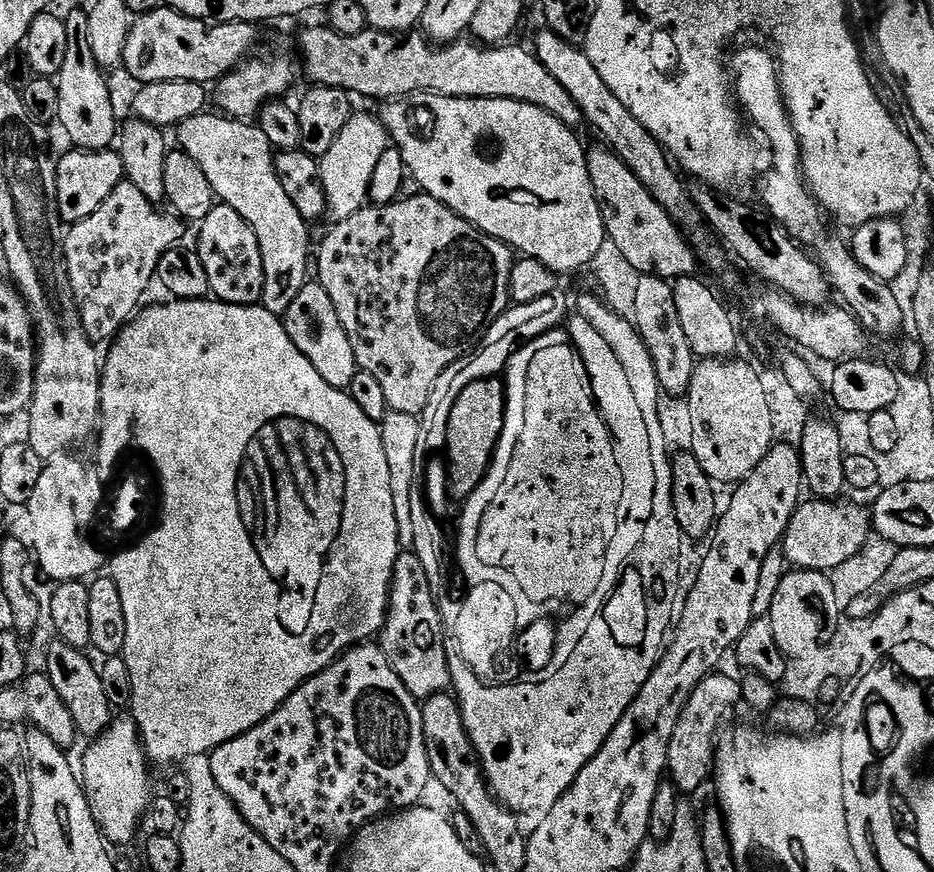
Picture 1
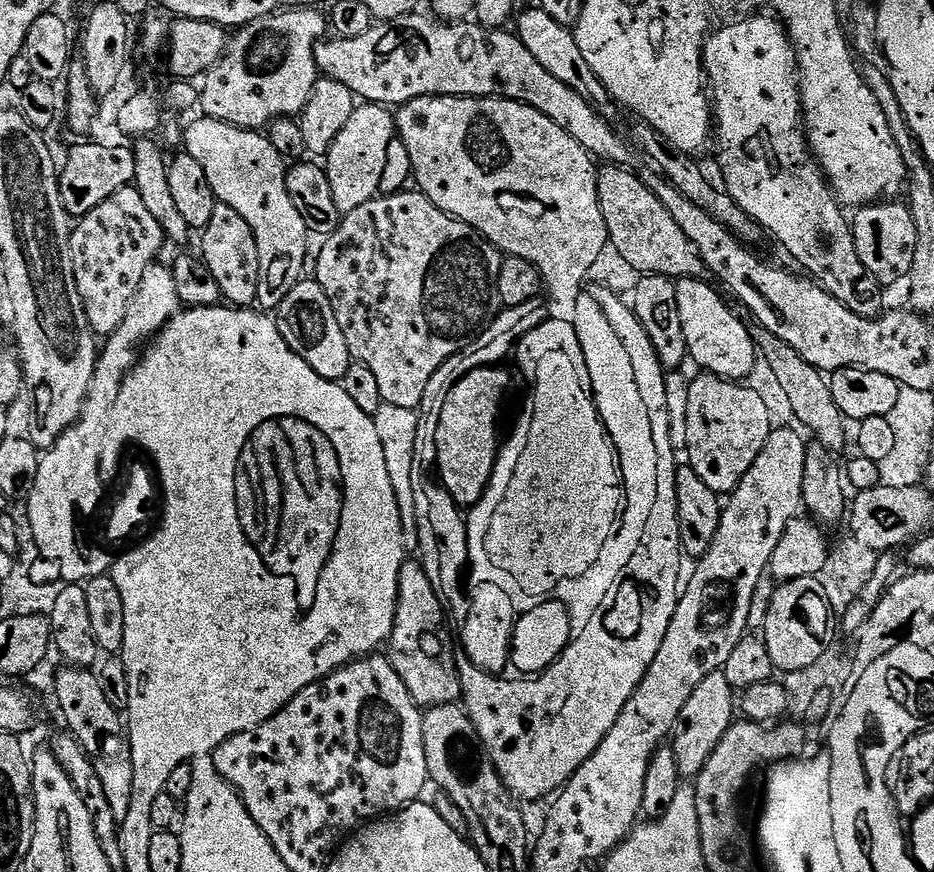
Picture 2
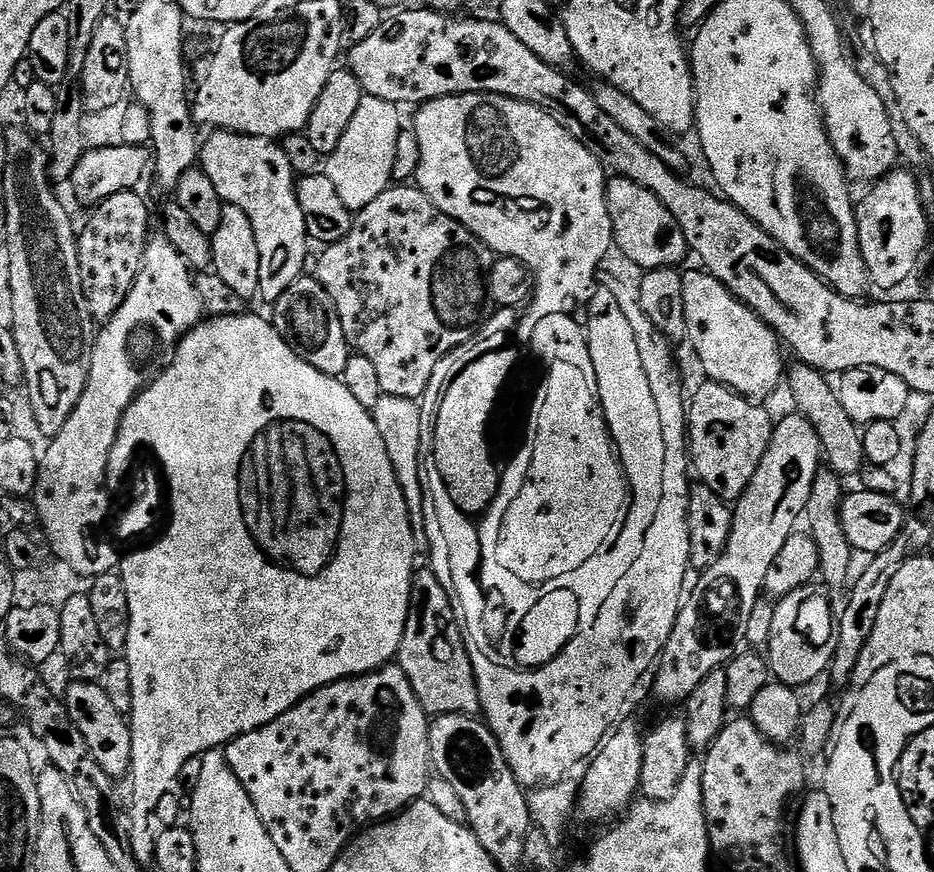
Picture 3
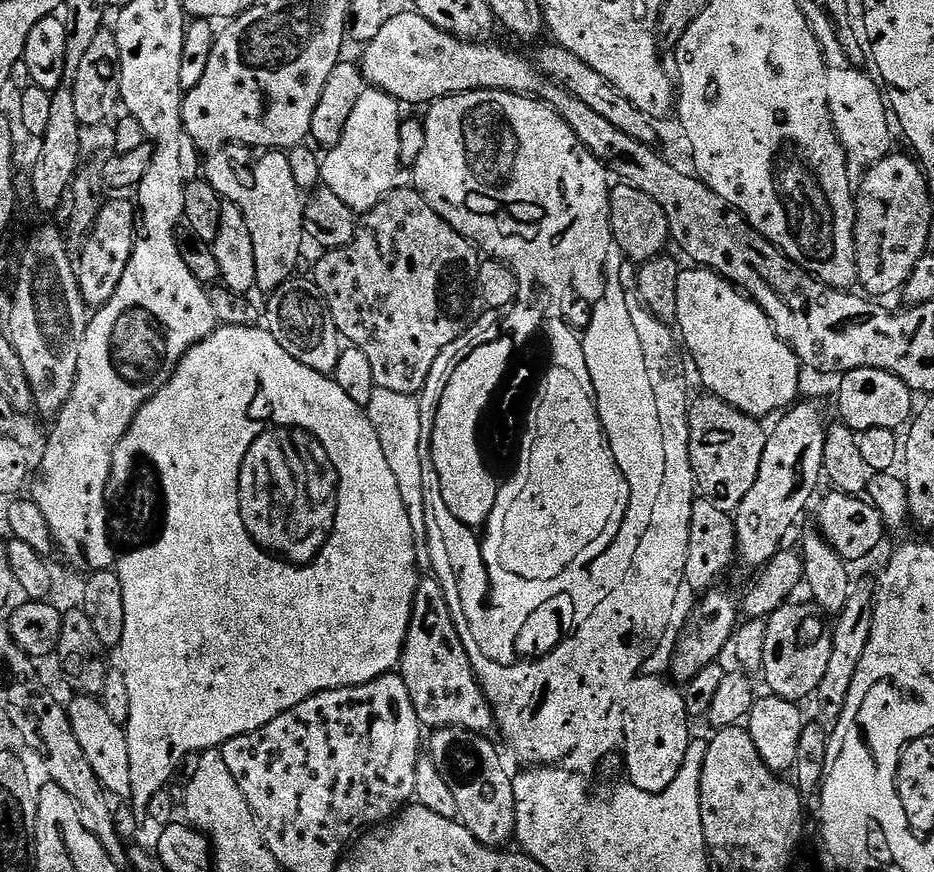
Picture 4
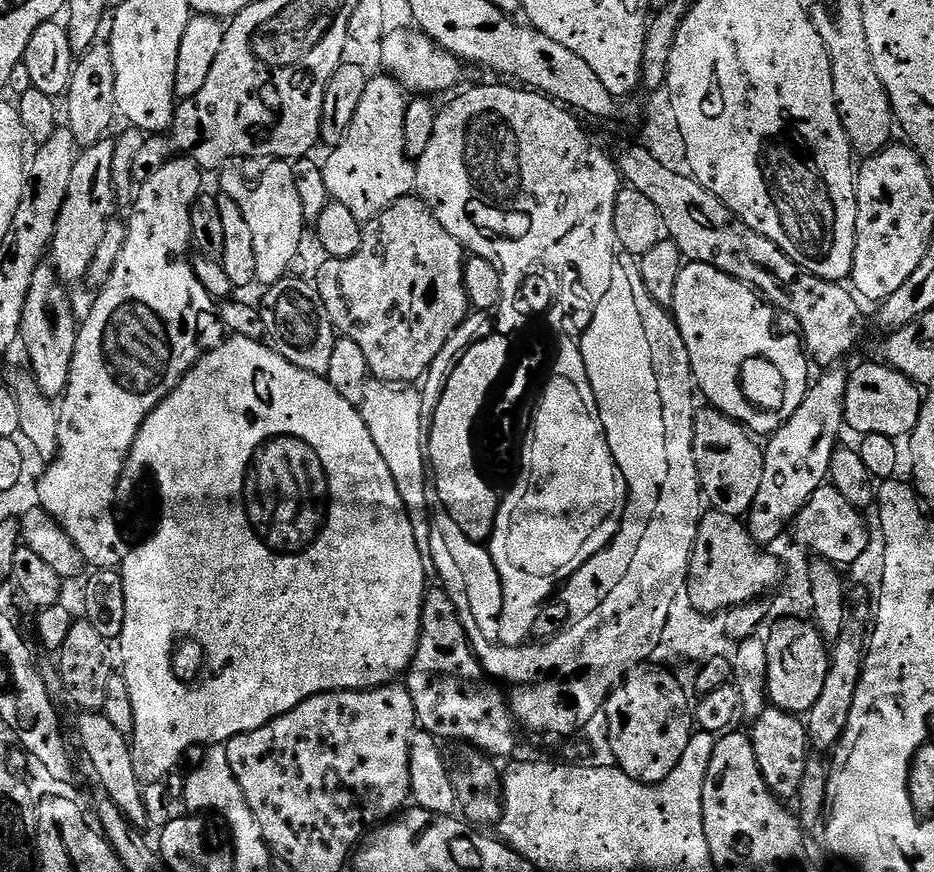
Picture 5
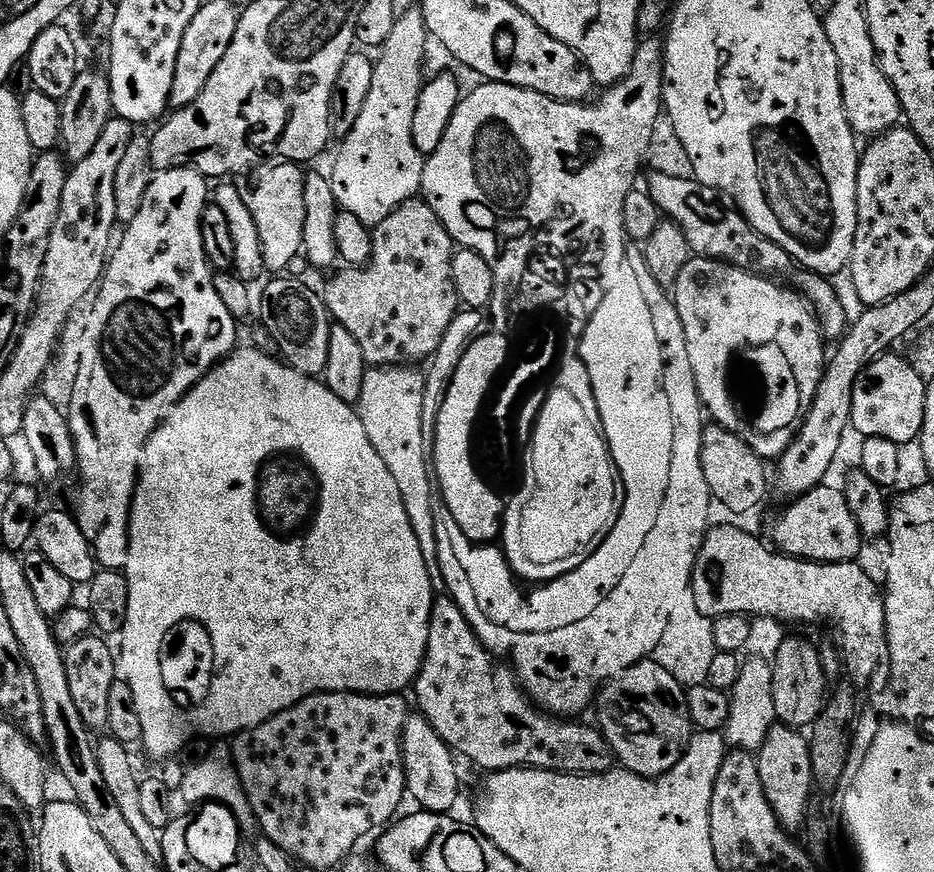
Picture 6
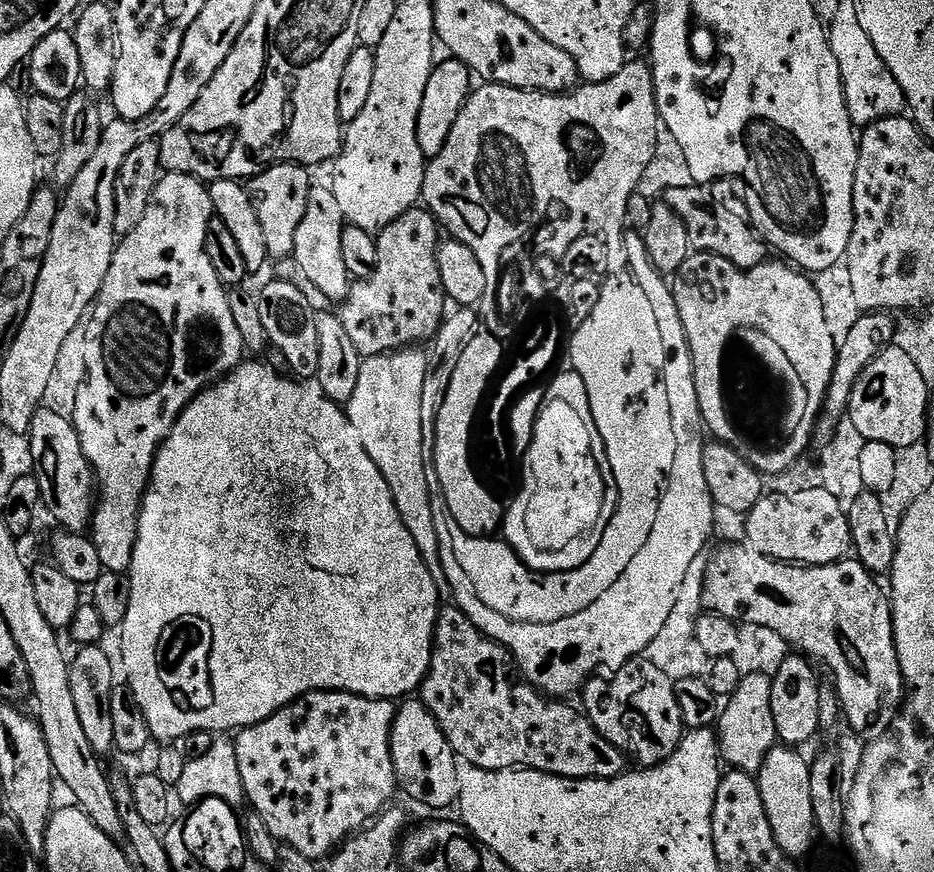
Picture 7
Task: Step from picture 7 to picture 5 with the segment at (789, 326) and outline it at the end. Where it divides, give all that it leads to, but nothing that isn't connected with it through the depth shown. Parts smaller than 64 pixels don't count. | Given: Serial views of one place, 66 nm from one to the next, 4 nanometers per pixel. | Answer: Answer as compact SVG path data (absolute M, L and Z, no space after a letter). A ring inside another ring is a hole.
M688 262L678 274L670 311L682 334L682 342L686 342L692 363L692 379L698 385L699 395L701 392L711 407L746 429L756 424L755 435L764 438L764 428L768 428L772 420L787 423L794 410L802 406L810 387L810 357L795 335L776 336L774 322L777 313L750 285L730 274L722 274L722 270L714 266ZM758 354L770 358L771 364L780 364L780 372L784 372L784 380L788 380L788 392L784 392L784 404L788 404L788 408L772 408L776 416L772 416L772 412L764 416L763 410L749 408L740 388L740 367L749 357ZM780 412L784 412L784 416L780 416Z

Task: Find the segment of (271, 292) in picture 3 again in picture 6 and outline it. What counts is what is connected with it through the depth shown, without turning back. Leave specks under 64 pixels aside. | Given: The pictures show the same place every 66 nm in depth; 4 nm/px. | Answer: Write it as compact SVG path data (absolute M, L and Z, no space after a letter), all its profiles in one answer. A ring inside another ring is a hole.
M264 162L251 169L239 181L242 202L254 216L258 226L258 238L262 238L264 267L269 273L283 273L290 266L290 258L301 255L304 247L304 223L306 222L306 198L304 178L306 172L301 165L291 162Z

